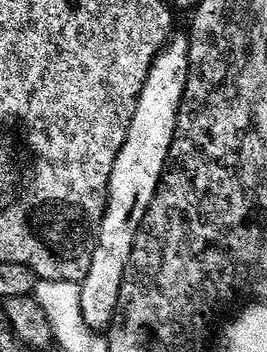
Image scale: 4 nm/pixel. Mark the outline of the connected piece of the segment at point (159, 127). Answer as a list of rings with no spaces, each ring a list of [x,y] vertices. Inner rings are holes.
[[[165,49],[160,52],[143,84],[143,91],[135,106],[135,115],[127,131],[126,144],[114,163],[98,247],[92,257],[92,267],[87,278],[78,288],[84,321],[96,333],[106,332],[112,326],[111,318],[116,318],[119,310],[119,294],[127,267],[131,263],[132,249],[169,165],[190,72],[191,55],[188,50]]]

